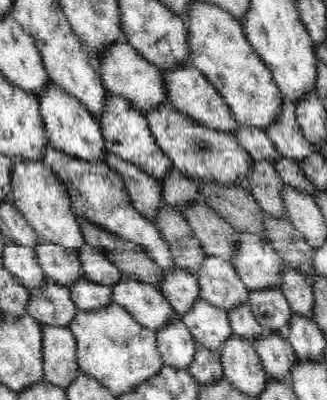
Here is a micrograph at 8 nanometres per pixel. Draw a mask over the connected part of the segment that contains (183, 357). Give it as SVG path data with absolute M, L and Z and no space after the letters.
M174 317L170 323L160 327L156 337L164 365L188 370L196 355L196 340L182 318Z

